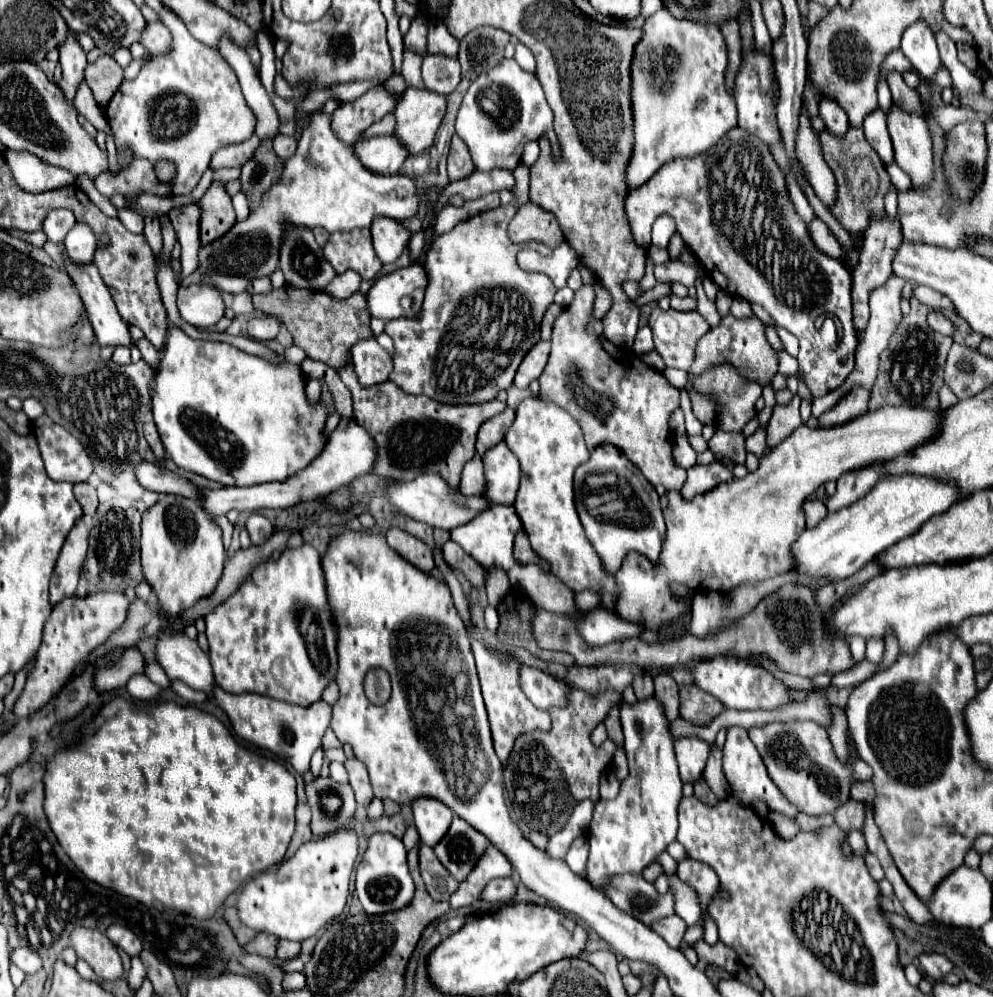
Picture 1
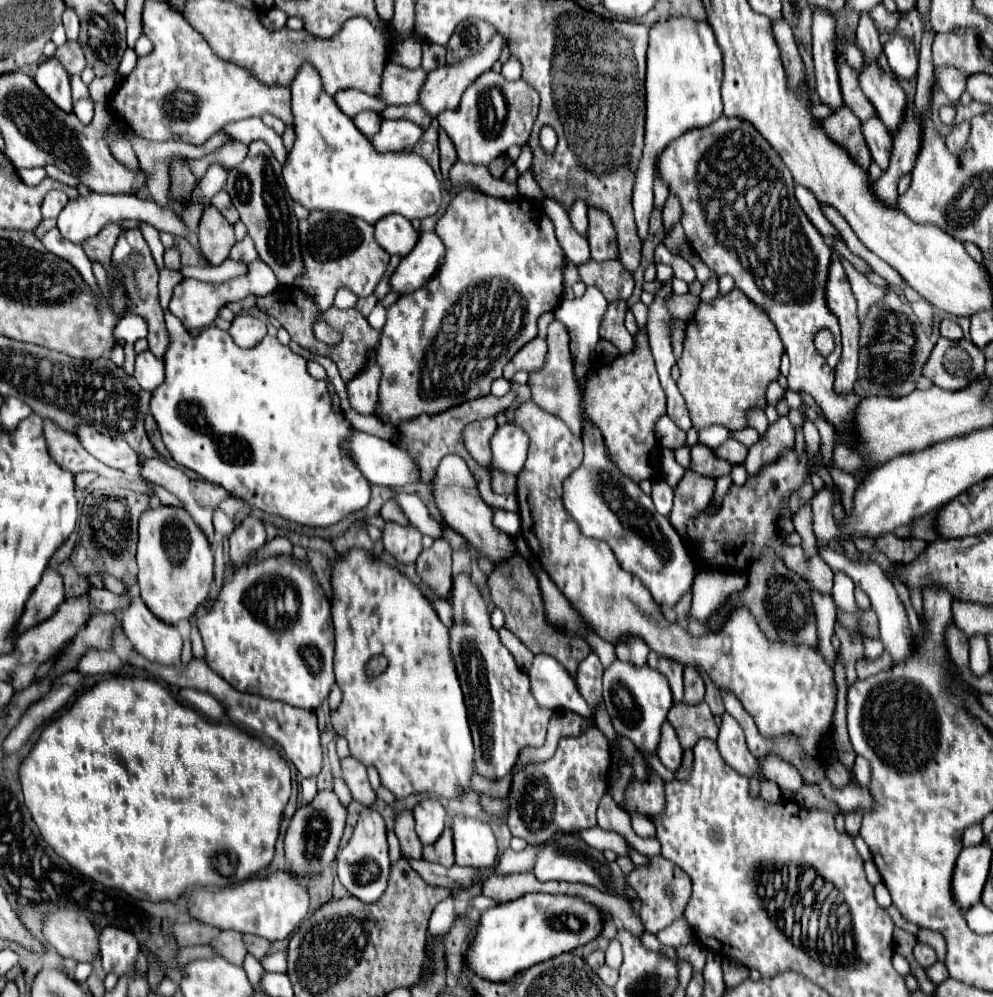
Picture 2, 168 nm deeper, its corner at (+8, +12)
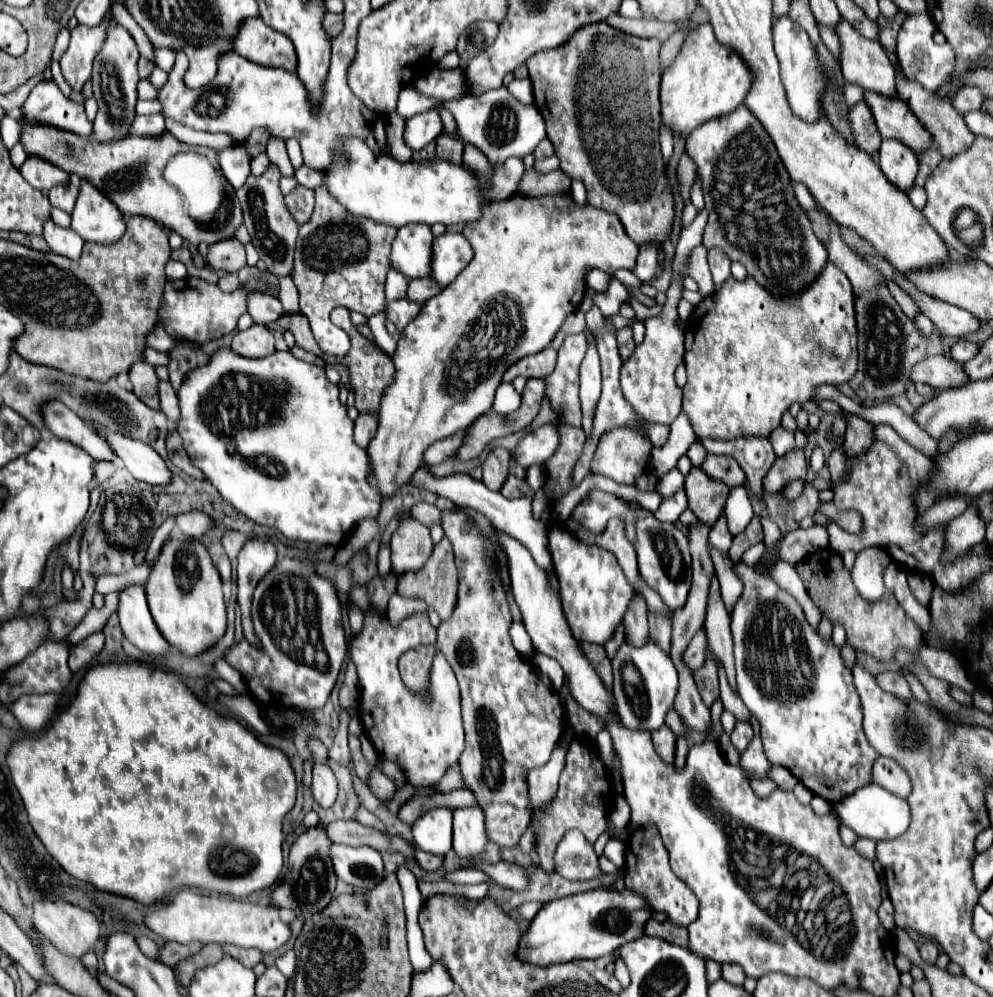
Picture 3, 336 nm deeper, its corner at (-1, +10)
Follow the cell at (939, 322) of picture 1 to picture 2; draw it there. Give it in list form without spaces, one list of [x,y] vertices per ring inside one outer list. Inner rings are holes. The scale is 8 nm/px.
[[[943,319],[941,325],[939,325],[939,331],[941,331],[941,337],[949,339],[949,341],[961,341],[963,339],[963,333],[961,333],[961,327],[949,319]]]

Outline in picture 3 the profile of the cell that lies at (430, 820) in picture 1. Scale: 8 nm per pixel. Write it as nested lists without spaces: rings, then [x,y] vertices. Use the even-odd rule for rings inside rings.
[[[440,807],[428,811],[412,827],[414,845],[434,855],[446,855],[452,849],[452,809]]]

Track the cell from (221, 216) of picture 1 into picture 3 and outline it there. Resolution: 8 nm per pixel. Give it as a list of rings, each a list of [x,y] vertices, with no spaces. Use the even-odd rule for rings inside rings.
[[[230,237],[230,241],[218,241],[208,247],[208,263],[214,269],[238,271],[246,265],[244,245],[236,237]]]

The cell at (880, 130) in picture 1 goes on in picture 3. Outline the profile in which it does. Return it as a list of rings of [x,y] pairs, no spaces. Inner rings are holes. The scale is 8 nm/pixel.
[[[882,141],[880,145],[880,169],[888,177],[892,185],[906,191],[918,173],[918,161],[914,157],[914,151],[908,145],[902,145],[902,141]]]

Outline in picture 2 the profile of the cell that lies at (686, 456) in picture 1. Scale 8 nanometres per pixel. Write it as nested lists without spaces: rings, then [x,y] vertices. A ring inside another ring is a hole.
[[[661,449],[659,457],[661,457],[661,467],[663,467],[663,477],[675,489],[677,483],[679,483],[679,479],[683,479],[685,469],[681,469],[681,465],[675,461],[671,449]]]

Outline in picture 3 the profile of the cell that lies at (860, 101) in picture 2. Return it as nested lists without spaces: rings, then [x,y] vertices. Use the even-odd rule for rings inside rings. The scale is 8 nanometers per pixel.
[[[864,93],[866,105],[874,113],[874,121],[884,139],[898,139],[914,151],[926,151],[932,143],[930,133],[922,127],[918,117],[902,99],[888,99],[878,93]]]

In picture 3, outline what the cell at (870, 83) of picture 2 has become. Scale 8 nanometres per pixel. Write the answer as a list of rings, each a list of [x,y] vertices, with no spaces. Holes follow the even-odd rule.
[[[842,21],[836,31],[838,31],[836,35],[840,37],[840,43],[842,43],[844,79],[848,83],[854,83],[854,85],[866,89],[866,91],[874,91],[874,93],[886,95],[886,97],[898,97],[898,93],[896,93],[896,71],[894,71],[894,65],[890,63],[888,55],[880,47],[880,43],[862,37],[856,29],[852,29],[852,25],[848,21]]]

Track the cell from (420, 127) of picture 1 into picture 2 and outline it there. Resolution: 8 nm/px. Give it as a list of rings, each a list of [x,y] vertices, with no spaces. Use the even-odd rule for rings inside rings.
[[[497,33],[497,35],[493,35],[493,39],[487,43],[487,47],[485,47],[483,51],[477,51],[477,53],[473,53],[473,55],[467,55],[465,59],[461,59],[461,61],[457,61],[457,63],[453,63],[453,65],[445,65],[445,67],[439,67],[439,69],[431,71],[429,77],[427,77],[427,81],[425,81],[425,87],[421,89],[421,99],[419,99],[419,103],[421,103],[421,105],[429,111],[429,115],[433,115],[433,117],[439,115],[441,111],[455,109],[455,107],[459,105],[459,101],[461,101],[463,91],[465,91],[479,75],[491,71],[491,67],[495,65],[495,61],[501,57],[501,51],[503,51],[505,45],[507,45],[507,39],[505,39],[501,33]]]

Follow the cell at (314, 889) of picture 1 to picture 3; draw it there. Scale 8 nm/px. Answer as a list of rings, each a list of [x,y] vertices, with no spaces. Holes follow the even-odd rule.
[[[182,889],[170,905],[152,909],[146,915],[146,925],[164,937],[166,941],[190,943],[232,943],[238,947],[254,947],[262,953],[270,953],[280,945],[288,943],[292,937],[290,923],[282,921],[280,909],[276,905],[258,905],[242,899],[230,899],[220,895],[200,895],[190,889]]]

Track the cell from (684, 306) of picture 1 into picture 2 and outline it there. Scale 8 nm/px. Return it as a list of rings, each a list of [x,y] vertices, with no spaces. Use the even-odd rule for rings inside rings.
[[[685,293],[685,295],[671,295],[669,299],[669,311],[677,317],[677,319],[683,319],[687,321],[689,315],[693,315],[693,311],[697,309],[697,303],[701,299],[697,295],[691,295],[691,293]]]

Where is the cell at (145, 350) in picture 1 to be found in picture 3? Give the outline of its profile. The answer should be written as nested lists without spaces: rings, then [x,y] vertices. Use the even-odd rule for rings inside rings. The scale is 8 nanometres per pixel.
[[[160,381],[158,395],[160,395],[160,409],[176,425],[176,421],[178,421],[178,397],[176,397],[174,387],[168,381]]]

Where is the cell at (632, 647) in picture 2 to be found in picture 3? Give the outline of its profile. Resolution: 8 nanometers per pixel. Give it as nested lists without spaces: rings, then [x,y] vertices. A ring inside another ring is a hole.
[[[638,593],[634,601],[630,603],[626,615],[624,615],[624,631],[626,639],[632,645],[644,645],[648,641],[648,619],[646,619],[646,603],[642,595]]]

